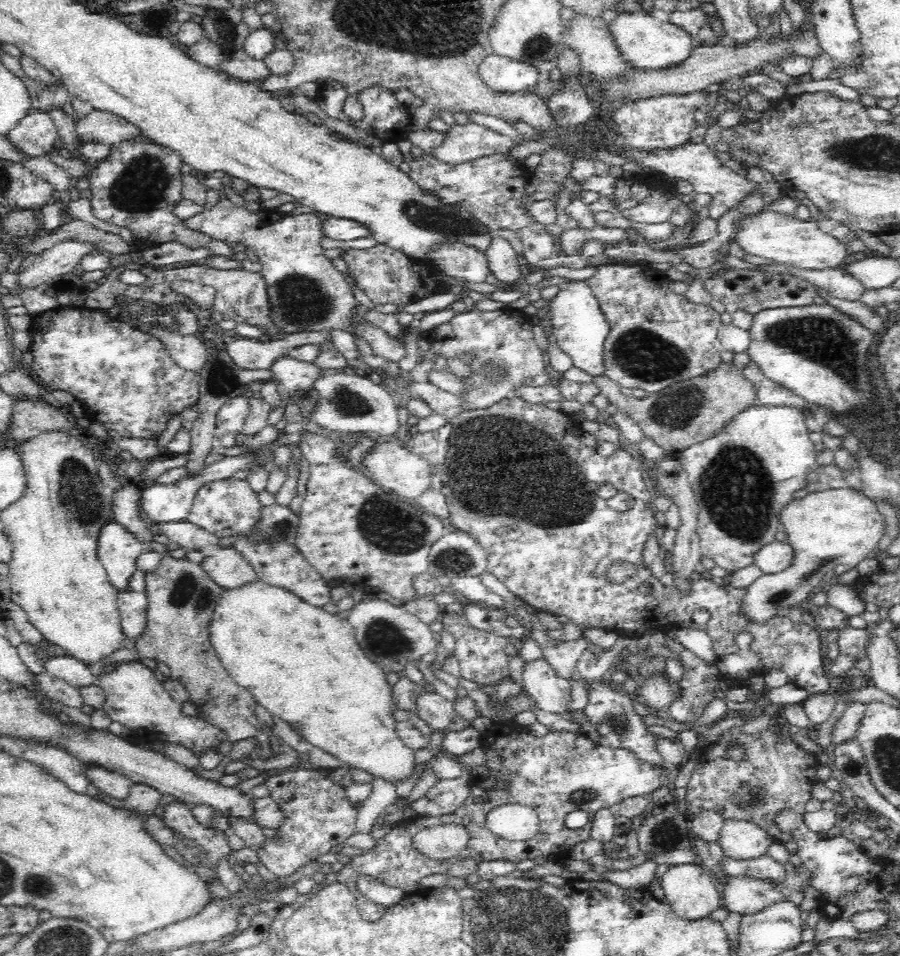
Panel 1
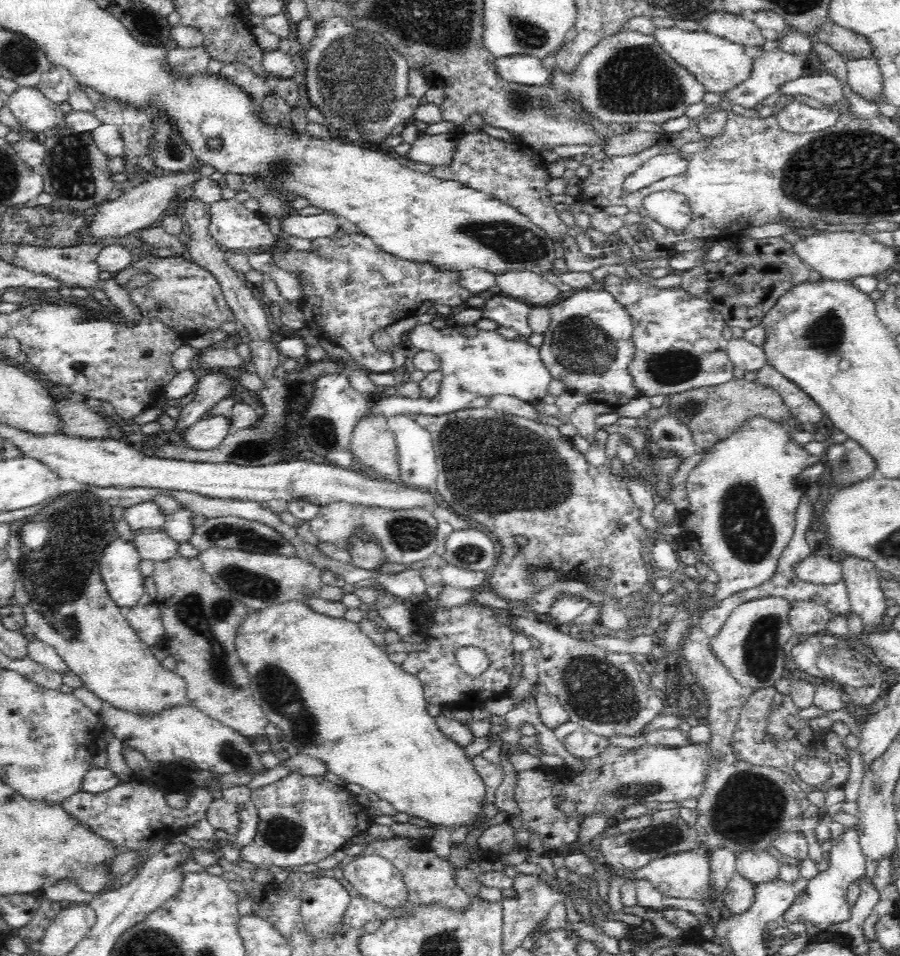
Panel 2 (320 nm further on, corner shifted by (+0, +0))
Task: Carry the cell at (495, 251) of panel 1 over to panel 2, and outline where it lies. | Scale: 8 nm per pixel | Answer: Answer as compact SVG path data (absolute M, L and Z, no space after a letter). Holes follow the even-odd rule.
M508 270L496 276L495 291L509 298L522 301L526 305L552 305L564 295L558 288L548 282L541 274L524 270Z

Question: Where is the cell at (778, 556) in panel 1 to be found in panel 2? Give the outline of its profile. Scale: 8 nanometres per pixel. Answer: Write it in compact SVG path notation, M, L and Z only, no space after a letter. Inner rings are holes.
M812 552L798 559L791 569L804 582L828 585L842 581L841 563L832 558L823 557L820 552Z

